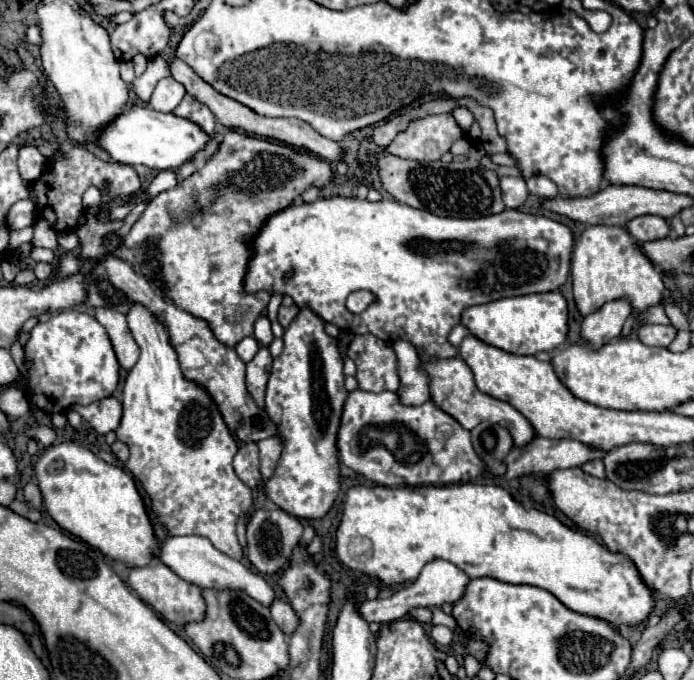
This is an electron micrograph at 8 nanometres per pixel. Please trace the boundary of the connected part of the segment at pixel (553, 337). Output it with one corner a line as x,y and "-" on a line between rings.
560,292
514,296
466,308
462,312
462,324
484,344
516,356
532,356
542,350
550,352
556,346
564,344
568,334
568,308

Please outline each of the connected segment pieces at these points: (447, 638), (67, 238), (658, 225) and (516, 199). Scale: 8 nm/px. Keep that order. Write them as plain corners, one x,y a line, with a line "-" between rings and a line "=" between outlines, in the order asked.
434,626
432,632
430,632
430,636
432,636
434,642
440,644
440,646
448,646
448,644
452,642
452,630
446,628
446,626
=
72,230
68,232
58,232
58,244
64,248
64,250
74,250
78,248
78,238
=
638,216
626,222
624,226
628,234
636,242
646,242
646,240
656,240
656,238
666,238
670,234
670,226
664,218
660,216
=
502,176
500,188
502,188
502,198
504,198
506,208
518,208
528,198
528,188
526,188
526,182
522,178

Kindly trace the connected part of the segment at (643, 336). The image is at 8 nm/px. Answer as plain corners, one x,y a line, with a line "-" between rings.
642,324
636,328
638,340
644,342
646,346
670,346
670,342
676,338
678,330
672,324

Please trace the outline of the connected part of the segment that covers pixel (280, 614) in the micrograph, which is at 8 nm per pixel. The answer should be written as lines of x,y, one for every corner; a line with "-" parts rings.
274,600
272,606
270,606
270,612
272,612
274,622
278,624
278,628
280,628
286,636
290,636
290,634
298,628
298,622
300,622
300,620
298,620
296,612
292,610
292,606
290,606
288,602

